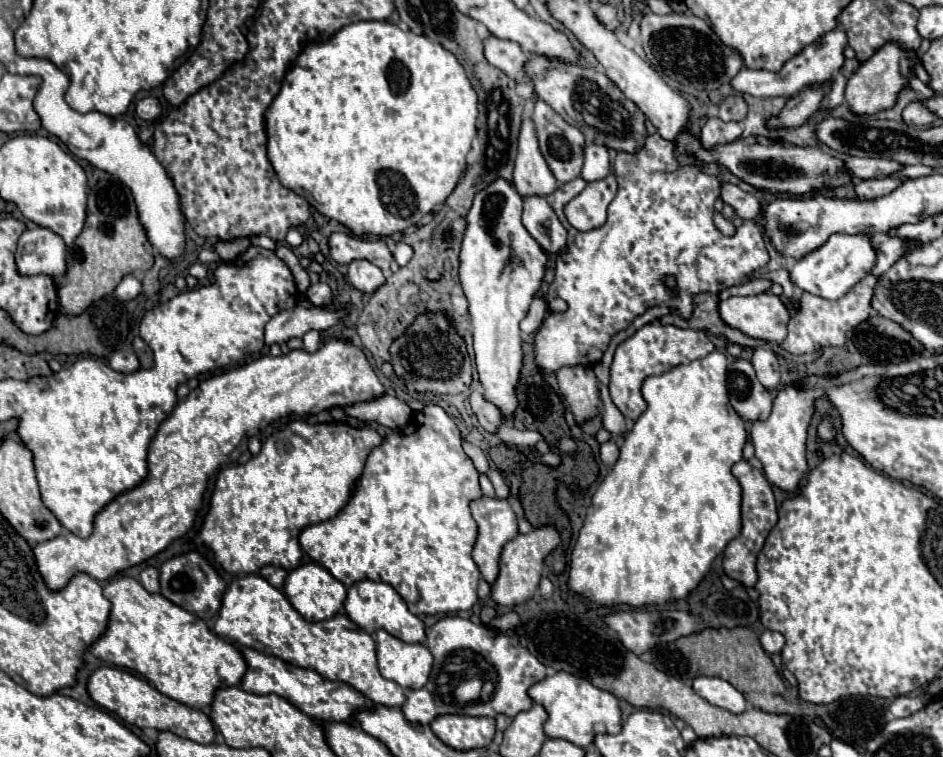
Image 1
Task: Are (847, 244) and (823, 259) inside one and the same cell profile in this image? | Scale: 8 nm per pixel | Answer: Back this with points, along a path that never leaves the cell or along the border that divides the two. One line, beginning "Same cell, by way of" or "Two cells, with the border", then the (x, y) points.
Same cell, by way of (828, 250)

